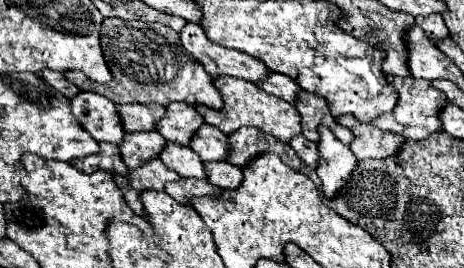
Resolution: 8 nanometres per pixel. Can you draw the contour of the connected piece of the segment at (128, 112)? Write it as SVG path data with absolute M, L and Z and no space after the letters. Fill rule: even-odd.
M115 104L121 124L127 132L147 132L163 118L163 106L159 104Z

